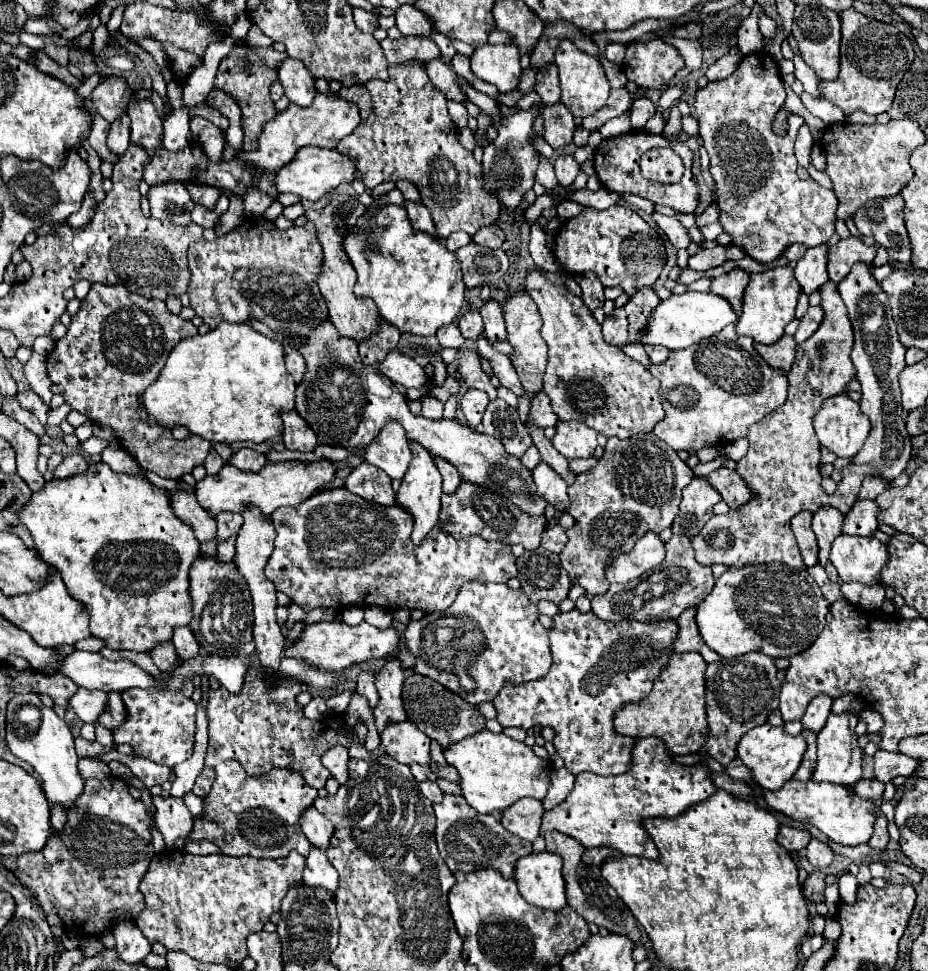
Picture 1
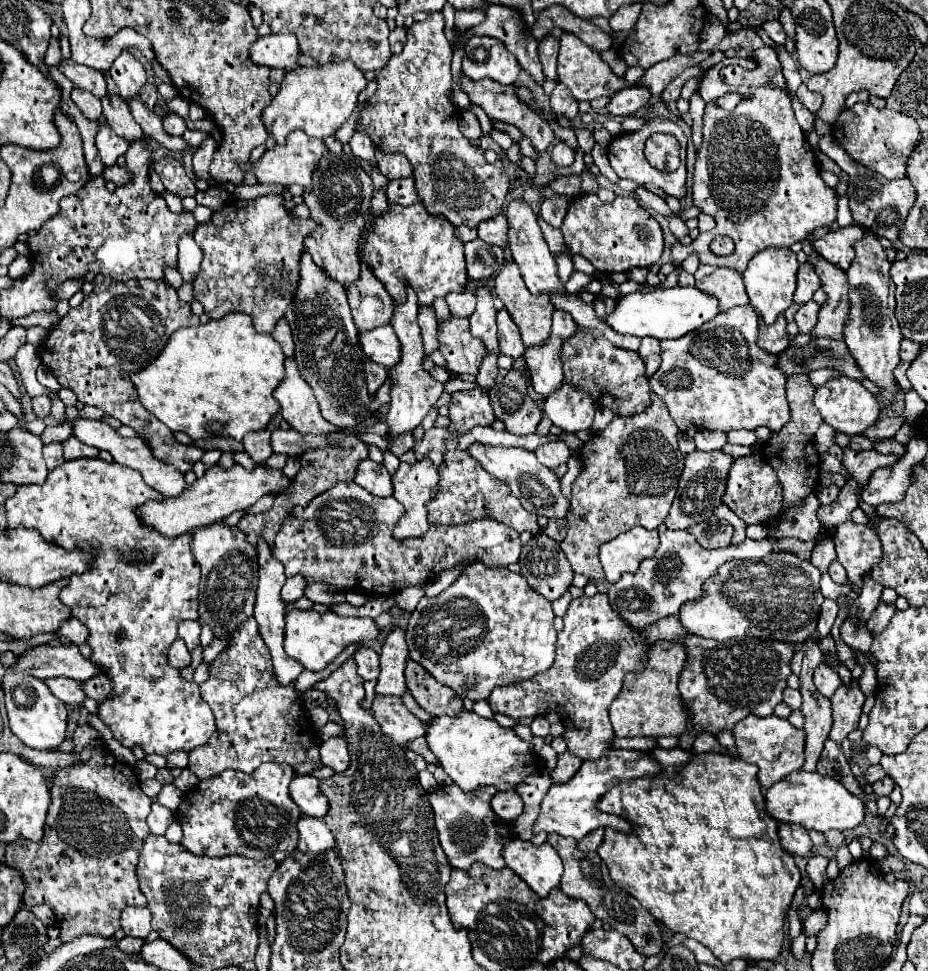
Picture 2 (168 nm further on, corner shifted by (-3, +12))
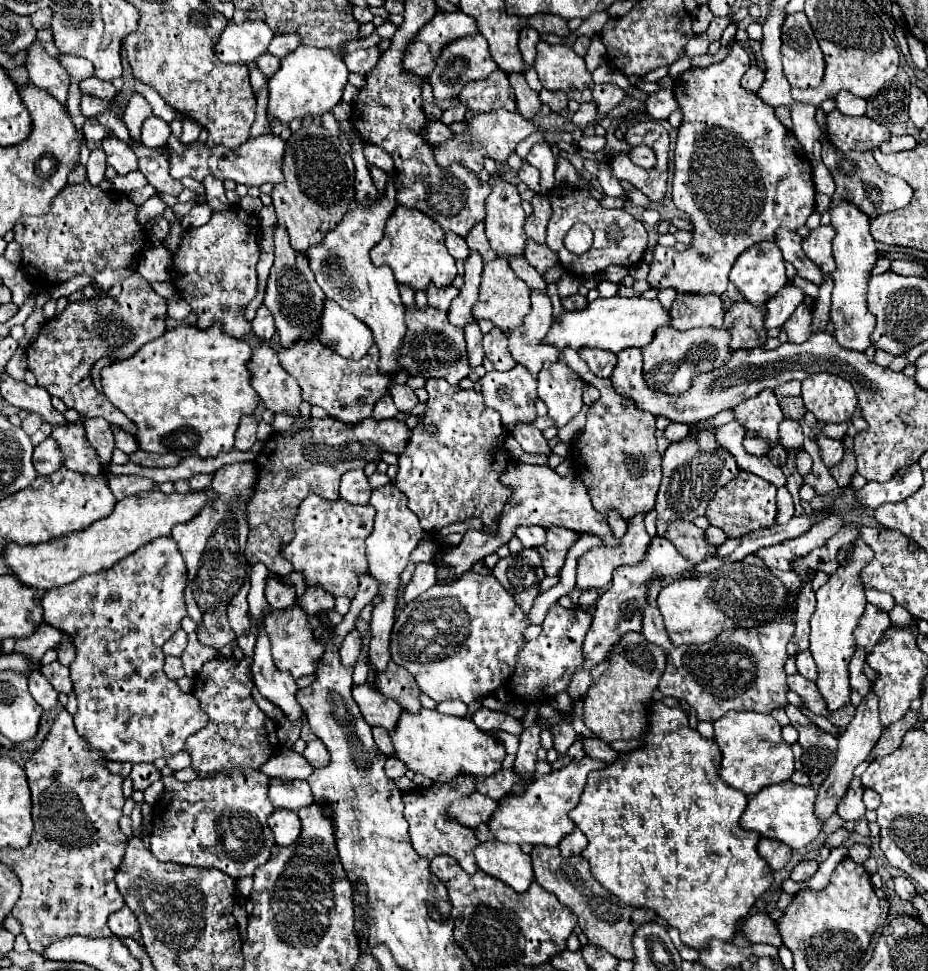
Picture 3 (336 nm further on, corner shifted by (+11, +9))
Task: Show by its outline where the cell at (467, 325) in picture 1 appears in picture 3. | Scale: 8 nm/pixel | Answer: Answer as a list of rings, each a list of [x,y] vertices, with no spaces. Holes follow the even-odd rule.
[[[433,283],[427,287],[427,301],[431,307],[437,307],[437,309],[443,309],[447,311],[449,309],[449,303],[459,295],[459,289],[455,289],[453,285],[449,287],[435,287]]]

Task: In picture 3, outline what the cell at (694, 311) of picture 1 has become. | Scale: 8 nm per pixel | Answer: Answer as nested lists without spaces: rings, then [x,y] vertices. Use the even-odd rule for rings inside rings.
[[[611,297],[611,299],[595,299],[587,303],[585,309],[581,311],[565,311],[561,317],[553,319],[553,325],[549,333],[545,335],[543,343],[557,347],[563,351],[565,347],[571,347],[575,351],[587,347],[587,349],[603,349],[611,353],[619,353],[629,347],[645,347],[653,339],[653,331],[661,325],[669,325],[669,315],[661,307],[657,299],[649,301],[643,297]]]

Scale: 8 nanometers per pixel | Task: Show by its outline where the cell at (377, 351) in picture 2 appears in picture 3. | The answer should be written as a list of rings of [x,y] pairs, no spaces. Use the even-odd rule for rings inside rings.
[[[323,301],[323,311],[319,319],[319,333],[315,339],[335,351],[345,359],[361,359],[367,355],[367,347],[373,343],[369,327],[349,315],[345,309],[337,307],[333,301]]]

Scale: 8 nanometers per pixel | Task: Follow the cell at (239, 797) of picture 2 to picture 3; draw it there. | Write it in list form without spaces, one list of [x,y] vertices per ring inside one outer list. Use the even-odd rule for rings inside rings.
[[[231,769],[229,775],[227,771],[217,771],[213,777],[195,779],[189,783],[181,783],[175,777],[163,777],[163,783],[165,783],[165,791],[161,799],[153,805],[153,819],[151,819],[153,831],[149,839],[151,853],[159,861],[189,865],[189,867],[213,867],[233,879],[241,879],[241,877],[251,877],[253,871],[269,859],[271,847],[275,847],[275,839],[267,825],[267,815],[275,807],[269,803],[267,797],[267,787],[269,787],[267,775],[253,769],[245,769],[245,771]]]

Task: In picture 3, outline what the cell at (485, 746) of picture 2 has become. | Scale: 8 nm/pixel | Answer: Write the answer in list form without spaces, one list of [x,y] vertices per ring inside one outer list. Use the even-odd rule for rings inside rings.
[[[401,709],[401,717],[389,737],[395,747],[395,757],[413,773],[421,773],[435,783],[445,783],[457,777],[459,771],[467,771],[471,775],[493,775],[493,771],[501,769],[501,761],[505,757],[505,747],[497,745],[495,737],[479,731],[475,723],[461,717],[441,715],[435,709],[421,709],[415,715]]]

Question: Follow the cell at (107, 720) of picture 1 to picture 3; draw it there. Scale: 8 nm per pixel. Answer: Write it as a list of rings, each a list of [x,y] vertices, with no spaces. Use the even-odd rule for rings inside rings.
[[[59,661],[43,665],[41,675],[47,677],[47,681],[53,685],[55,691],[59,691],[59,693],[71,693],[73,691],[73,683],[69,679],[69,669],[63,667]]]

